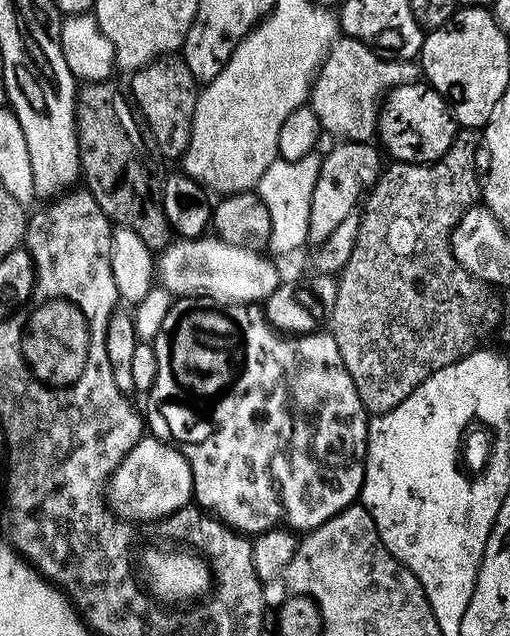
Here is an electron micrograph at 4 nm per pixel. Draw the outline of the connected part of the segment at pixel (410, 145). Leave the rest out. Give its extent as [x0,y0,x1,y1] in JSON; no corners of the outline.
[379,82,458,164]

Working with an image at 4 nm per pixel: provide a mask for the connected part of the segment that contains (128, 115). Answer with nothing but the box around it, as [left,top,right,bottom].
[76,79,174,250]

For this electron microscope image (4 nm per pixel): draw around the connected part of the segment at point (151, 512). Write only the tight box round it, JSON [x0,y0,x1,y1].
[108,434,193,521]

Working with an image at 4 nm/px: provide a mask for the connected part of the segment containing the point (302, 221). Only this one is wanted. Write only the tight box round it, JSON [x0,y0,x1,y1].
[258,154,321,257]

